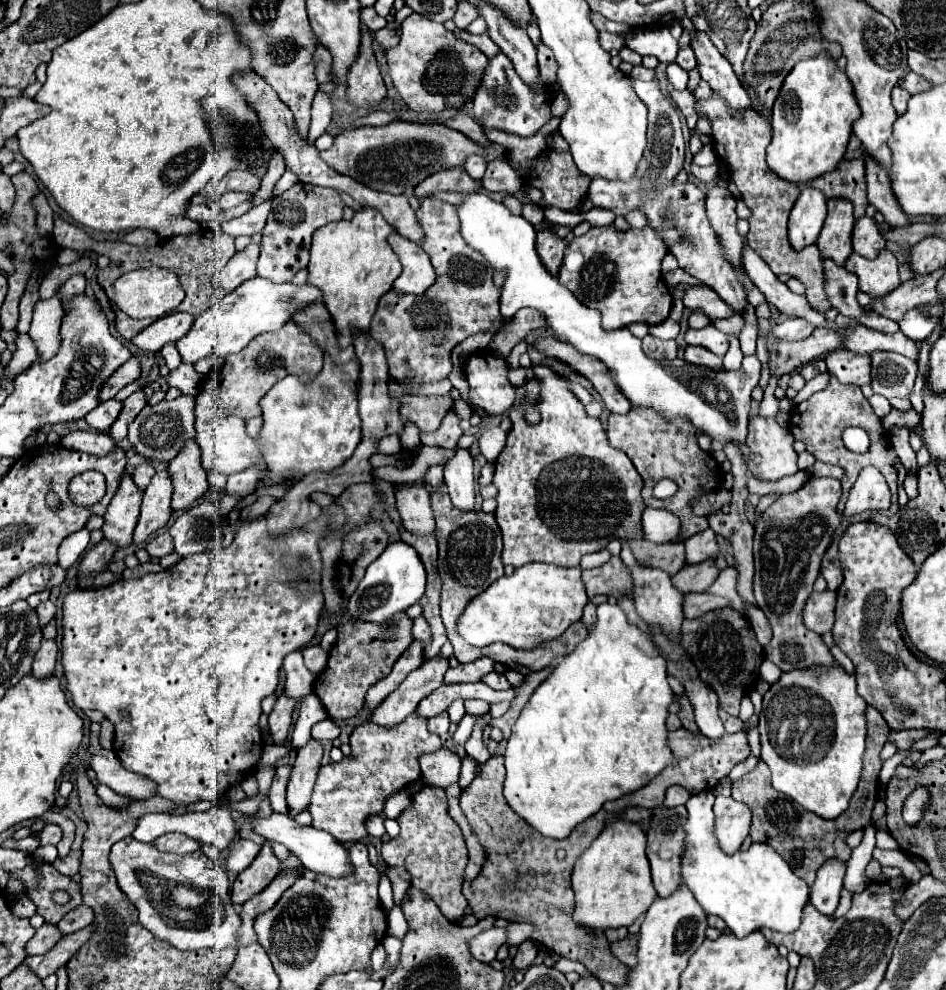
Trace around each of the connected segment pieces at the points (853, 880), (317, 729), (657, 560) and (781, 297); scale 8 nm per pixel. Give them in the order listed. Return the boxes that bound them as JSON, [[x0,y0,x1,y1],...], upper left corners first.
[[844,836,874,894],[312,718,340,740],[632,540,686,576],[742,242,834,328]]

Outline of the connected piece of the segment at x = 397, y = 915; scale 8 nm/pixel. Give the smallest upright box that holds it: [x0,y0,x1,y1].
[387,905,408,939]

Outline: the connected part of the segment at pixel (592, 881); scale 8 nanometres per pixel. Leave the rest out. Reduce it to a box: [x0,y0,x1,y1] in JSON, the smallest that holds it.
[572,820,654,930]

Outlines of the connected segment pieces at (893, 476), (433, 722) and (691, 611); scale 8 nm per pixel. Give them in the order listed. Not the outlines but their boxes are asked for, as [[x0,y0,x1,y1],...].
[[788,376,898,516],[428,712,450,734],[684,592,730,618]]

